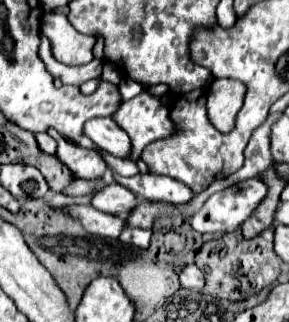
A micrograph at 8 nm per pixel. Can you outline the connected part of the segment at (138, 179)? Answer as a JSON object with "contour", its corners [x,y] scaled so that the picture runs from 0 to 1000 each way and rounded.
{"contour":[[[481,537],[439,553],[394,540],[394,559],[436,584],[457,584],[491,621],[637,634],[671,615],[671,596],[644,571],[623,571],[581,547]]]}

